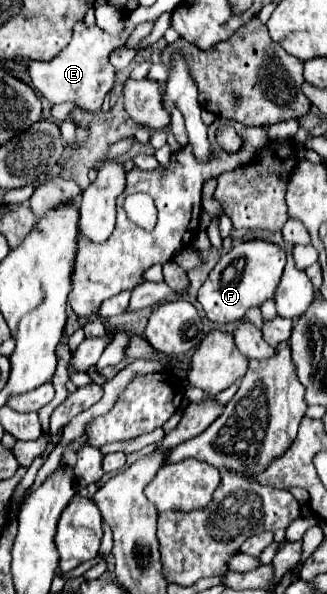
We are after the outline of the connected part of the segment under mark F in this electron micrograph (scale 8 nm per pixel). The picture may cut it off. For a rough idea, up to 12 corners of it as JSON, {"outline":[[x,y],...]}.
{"outline":[[259,240],[223,254],[197,294],[211,322],[273,300],[283,248]]}

